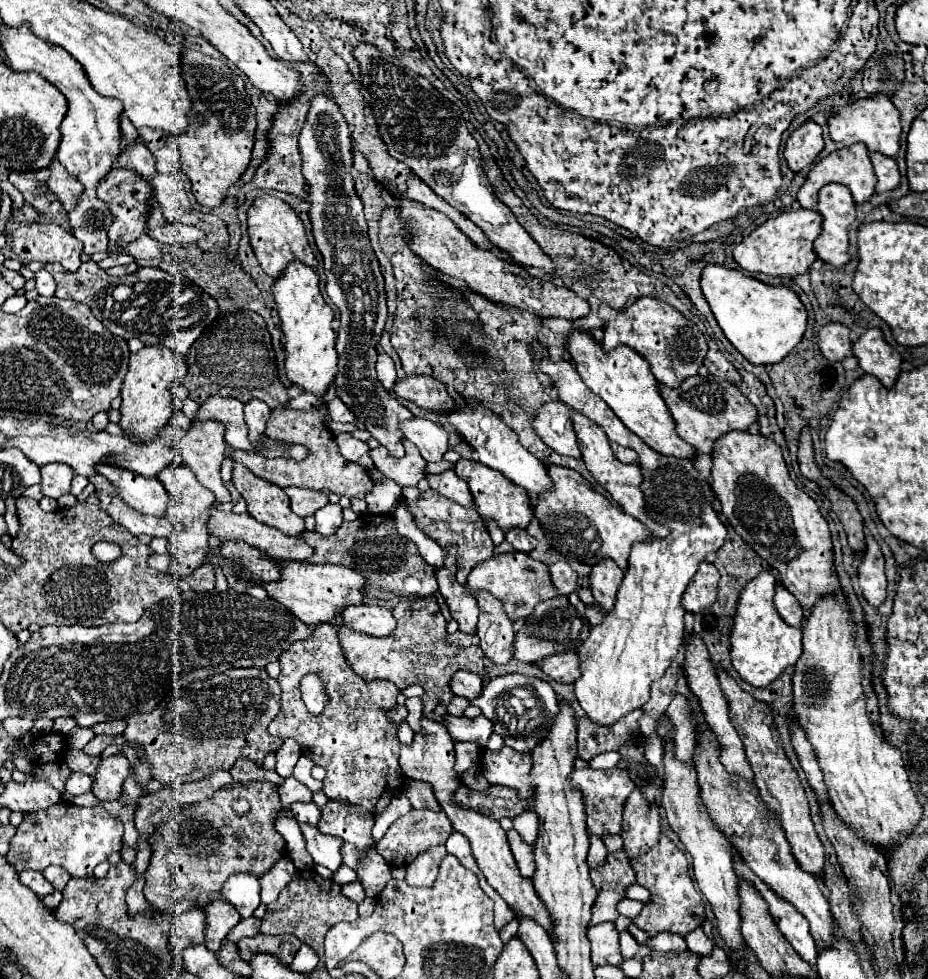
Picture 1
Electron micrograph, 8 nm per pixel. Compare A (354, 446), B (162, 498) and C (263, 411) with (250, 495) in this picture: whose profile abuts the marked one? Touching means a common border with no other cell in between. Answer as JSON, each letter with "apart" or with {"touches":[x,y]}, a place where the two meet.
{"A":"apart","B":"apart","C":"apart"}

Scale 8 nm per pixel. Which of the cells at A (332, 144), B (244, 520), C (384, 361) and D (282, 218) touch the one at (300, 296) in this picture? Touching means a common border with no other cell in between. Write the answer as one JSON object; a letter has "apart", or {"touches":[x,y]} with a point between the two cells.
{"A":{"touches":[337,358]},"B":"apart","C":"apart","D":{"touches":[296,260]}}

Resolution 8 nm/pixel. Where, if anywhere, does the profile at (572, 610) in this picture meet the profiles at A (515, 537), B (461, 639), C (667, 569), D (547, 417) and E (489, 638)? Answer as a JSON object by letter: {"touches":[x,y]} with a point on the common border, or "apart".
{"A":"apart","B":"apart","C":{"touches":[584,640]},"D":"apart","E":{"touches":[513,644]}}

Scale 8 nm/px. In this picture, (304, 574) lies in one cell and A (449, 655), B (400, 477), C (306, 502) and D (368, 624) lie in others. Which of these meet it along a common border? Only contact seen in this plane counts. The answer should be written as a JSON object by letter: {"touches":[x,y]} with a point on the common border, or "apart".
{"A":{"touches":[335,616]},"B":"apart","C":"apart","D":{"touches":[351,604]}}

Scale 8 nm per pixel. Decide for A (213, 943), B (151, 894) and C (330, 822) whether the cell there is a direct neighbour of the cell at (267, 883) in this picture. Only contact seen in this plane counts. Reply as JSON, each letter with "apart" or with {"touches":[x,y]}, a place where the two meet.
{"A":"apart","B":{"touches":[273,864]},"C":"apart"}

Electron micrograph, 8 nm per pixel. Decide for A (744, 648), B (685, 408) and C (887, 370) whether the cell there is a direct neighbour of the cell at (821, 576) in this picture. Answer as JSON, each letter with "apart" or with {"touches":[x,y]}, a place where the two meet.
{"A":{"touches":[775,573]},"B":{"touches":[726,434]},"C":"apart"}

